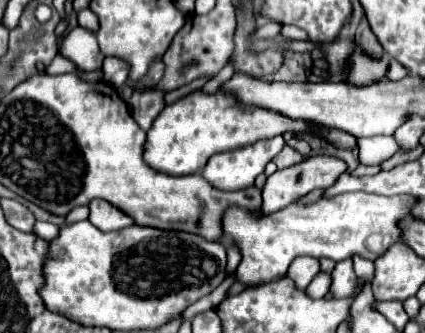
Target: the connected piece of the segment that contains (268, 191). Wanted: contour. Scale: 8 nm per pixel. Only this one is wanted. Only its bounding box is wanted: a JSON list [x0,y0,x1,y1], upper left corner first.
[263,156,347,214]

